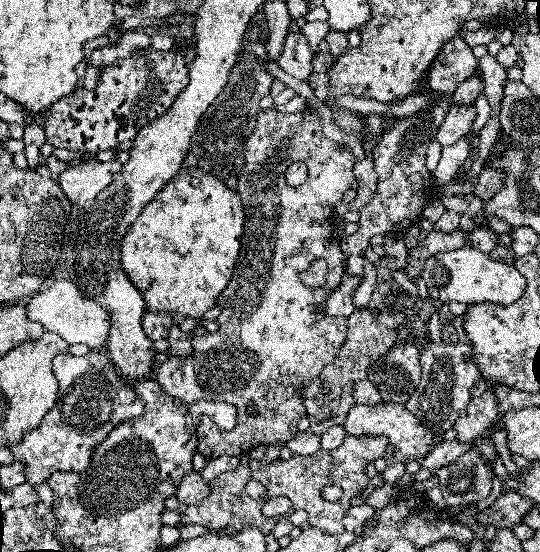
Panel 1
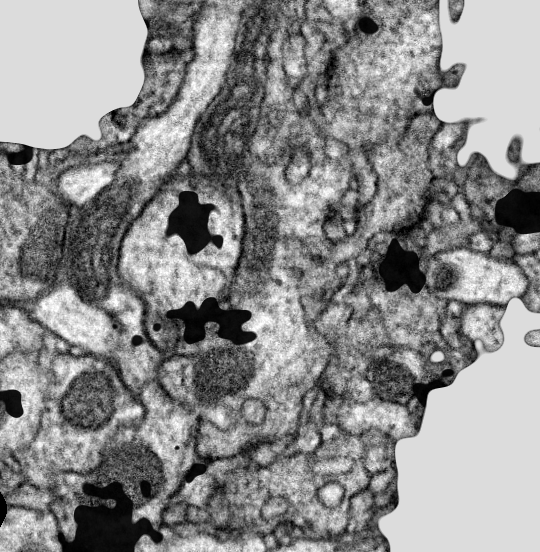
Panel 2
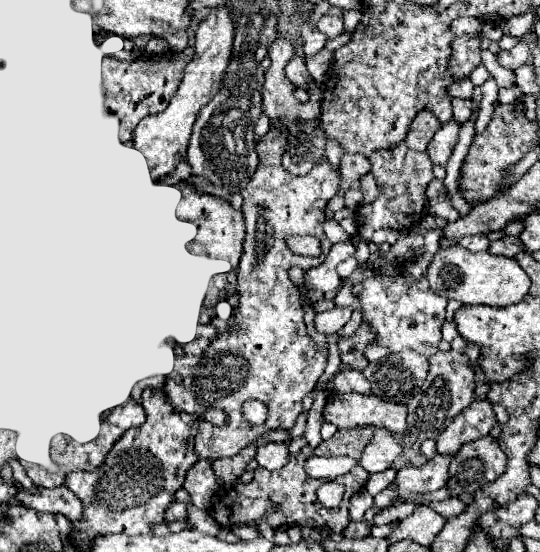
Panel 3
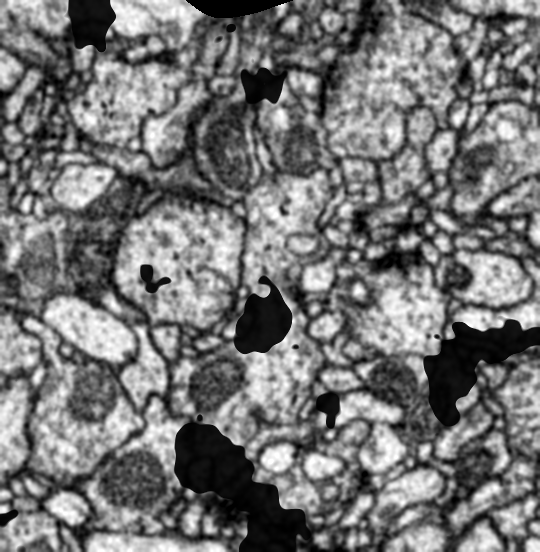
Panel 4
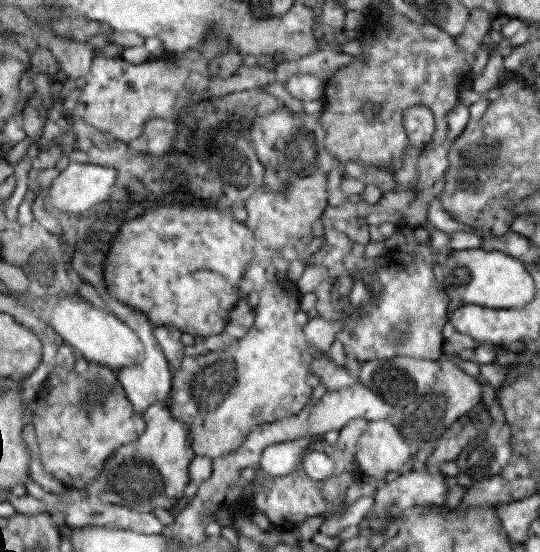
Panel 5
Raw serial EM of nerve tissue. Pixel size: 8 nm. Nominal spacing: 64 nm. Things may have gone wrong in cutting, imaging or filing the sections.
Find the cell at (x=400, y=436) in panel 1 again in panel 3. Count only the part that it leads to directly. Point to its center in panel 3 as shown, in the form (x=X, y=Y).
(x=345, y=411)

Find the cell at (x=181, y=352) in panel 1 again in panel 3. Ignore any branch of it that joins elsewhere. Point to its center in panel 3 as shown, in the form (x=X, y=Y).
(x=196, y=346)

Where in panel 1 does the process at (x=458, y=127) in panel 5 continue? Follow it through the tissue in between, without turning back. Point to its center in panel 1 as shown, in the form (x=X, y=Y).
(x=465, y=96)

